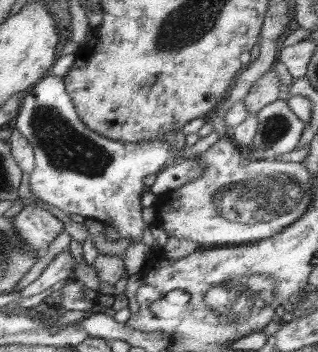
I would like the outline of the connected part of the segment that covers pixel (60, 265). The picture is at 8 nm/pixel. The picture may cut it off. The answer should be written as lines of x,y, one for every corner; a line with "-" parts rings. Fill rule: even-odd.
69,249
58,253
42,274
30,285
19,291
19,294
31,296
52,288
56,282
72,276
74,270
72,264
74,264
74,258

